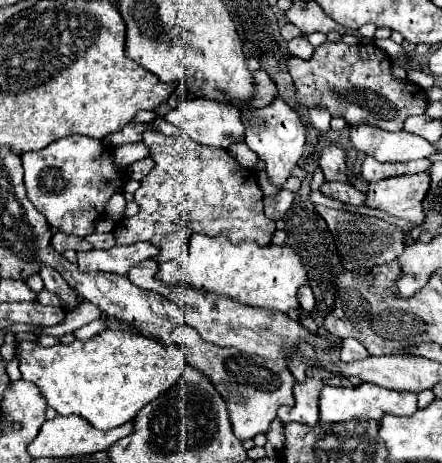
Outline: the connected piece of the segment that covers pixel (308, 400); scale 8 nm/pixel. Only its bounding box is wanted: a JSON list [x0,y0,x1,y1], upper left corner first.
[279,377,325,425]

